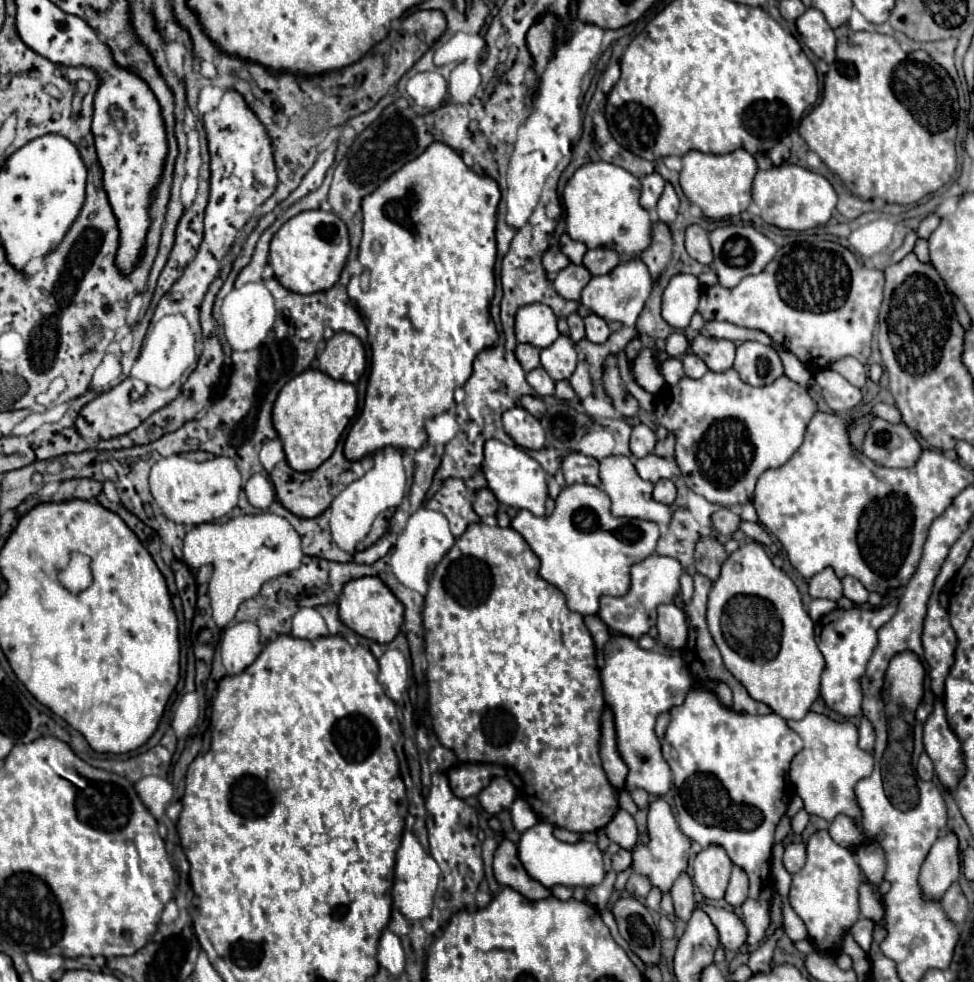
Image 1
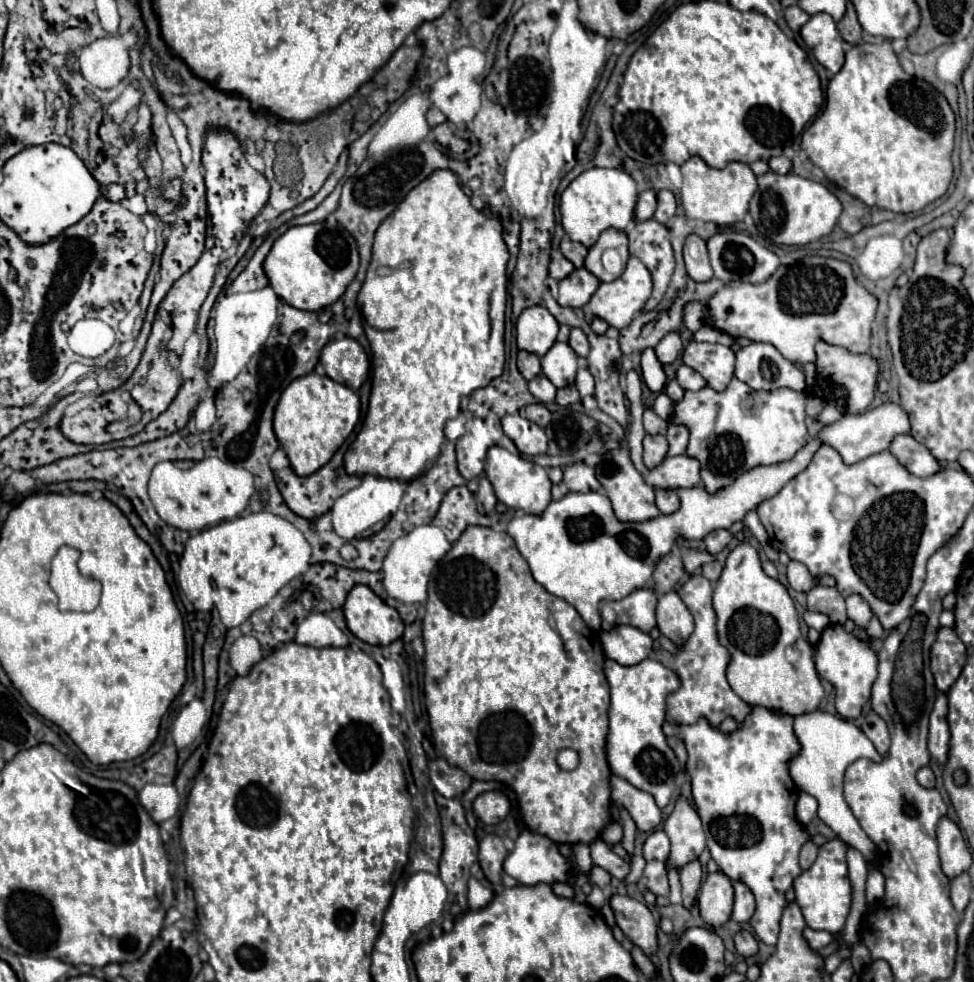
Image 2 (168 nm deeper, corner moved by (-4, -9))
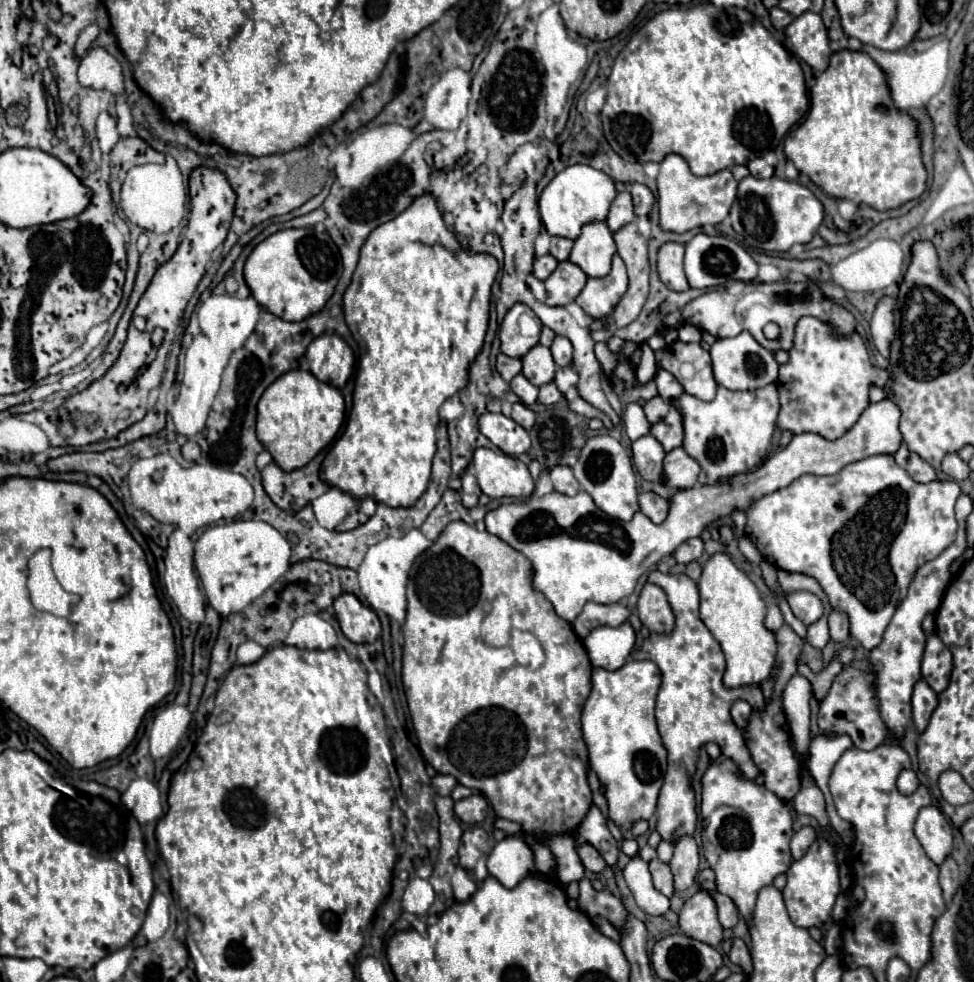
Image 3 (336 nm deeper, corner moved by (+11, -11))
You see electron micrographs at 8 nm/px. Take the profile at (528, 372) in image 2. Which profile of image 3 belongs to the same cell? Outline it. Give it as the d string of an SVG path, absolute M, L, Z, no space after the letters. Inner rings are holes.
M500 353L498 359L496 359L496 371L502 375L504 381L512 381L512 377L522 373L522 361Z

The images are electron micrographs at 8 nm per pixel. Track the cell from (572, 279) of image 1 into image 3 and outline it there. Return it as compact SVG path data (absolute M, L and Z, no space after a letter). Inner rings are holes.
M570 261L558 263L556 271L544 281L546 293L548 293L546 305L572 303L578 297L578 293L584 289L586 279L588 279L586 273L578 265L570 263Z

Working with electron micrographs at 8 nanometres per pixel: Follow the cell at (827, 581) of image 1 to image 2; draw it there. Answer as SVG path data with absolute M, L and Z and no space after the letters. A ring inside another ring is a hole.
M813 587L807 593L807 609L815 613L823 613L831 619L831 623L845 623L845 599L835 587Z

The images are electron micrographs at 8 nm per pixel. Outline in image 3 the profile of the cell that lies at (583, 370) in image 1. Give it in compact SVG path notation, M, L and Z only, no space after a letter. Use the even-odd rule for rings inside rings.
M560 367L556 371L556 377L554 377L554 383L556 387L566 393L570 387L574 387L578 383L578 373L572 369L572 367Z

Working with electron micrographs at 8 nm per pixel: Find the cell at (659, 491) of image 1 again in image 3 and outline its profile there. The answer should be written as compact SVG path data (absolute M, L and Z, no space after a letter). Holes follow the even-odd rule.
M640 493L640 511L654 523L662 523L668 515L668 501L656 493Z

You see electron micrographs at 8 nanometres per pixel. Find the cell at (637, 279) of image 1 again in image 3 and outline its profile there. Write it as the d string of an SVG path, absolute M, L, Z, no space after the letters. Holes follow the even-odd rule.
M620 255L612 259L612 271L600 279L588 279L582 293L576 297L576 303L586 309L594 319L604 319L612 315L614 307L620 303L620 297L628 291L628 273Z

